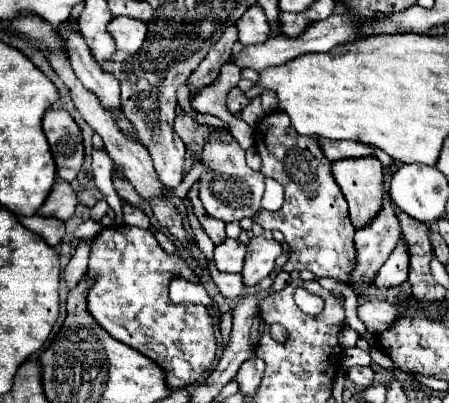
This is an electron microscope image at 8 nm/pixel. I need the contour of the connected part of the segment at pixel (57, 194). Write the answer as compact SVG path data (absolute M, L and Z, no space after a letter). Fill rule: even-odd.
M55 181L51 193L47 195L45 203L37 211L43 217L57 217L61 221L67 221L77 207L77 197L75 191L67 181Z

